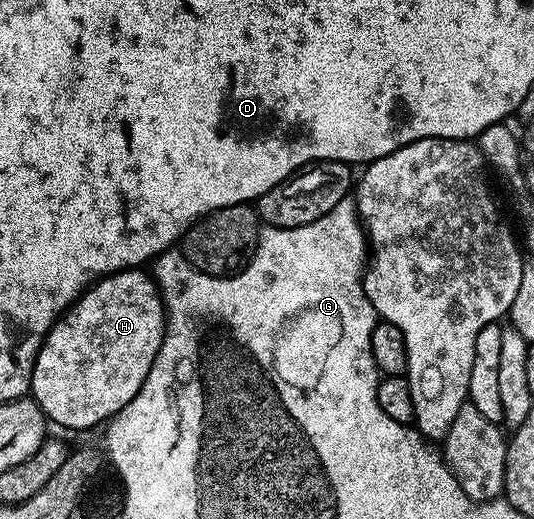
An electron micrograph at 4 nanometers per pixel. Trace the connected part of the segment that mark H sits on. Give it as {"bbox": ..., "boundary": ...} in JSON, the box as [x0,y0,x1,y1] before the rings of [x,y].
{"bbox":[30,268,166,429],"boundary":[[[141,268],[124,269],[120,273],[112,273],[109,277],[104,277],[101,281],[94,282],[55,321],[54,326],[51,327],[48,335],[42,341],[40,351],[34,360],[34,370],[32,371],[32,379],[30,380],[30,393],[32,394],[33,401],[41,407],[44,416],[53,422],[53,424],[55,421],[56,424],[63,425],[66,429],[90,429],[93,425],[98,424],[101,426],[103,423],[109,422],[110,418],[115,417],[128,403],[132,403],[136,391],[140,391],[144,379],[148,379],[148,371],[152,371],[152,363],[160,351],[162,340],[166,334],[166,308],[162,306],[162,296],[158,294],[158,285],[155,283],[153,276],[149,272],[142,272],[146,271],[143,271]]]}

